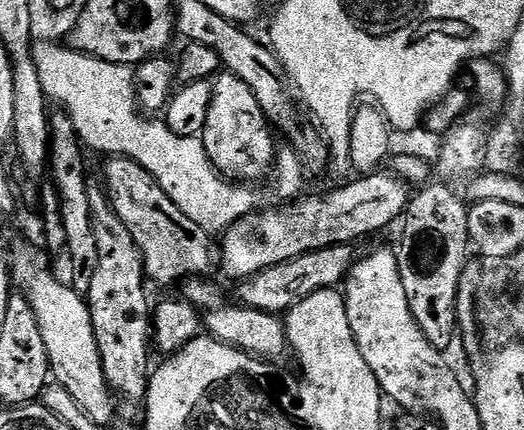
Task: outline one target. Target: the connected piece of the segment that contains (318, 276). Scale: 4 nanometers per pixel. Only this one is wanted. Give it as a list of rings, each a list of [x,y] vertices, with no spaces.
[[[333,244],[297,256],[287,263],[277,264],[244,279],[238,290],[238,301],[248,308],[259,309],[270,314],[288,311],[302,296],[309,296],[319,289],[336,287],[348,276],[349,268],[355,259],[354,247],[350,244]]]

